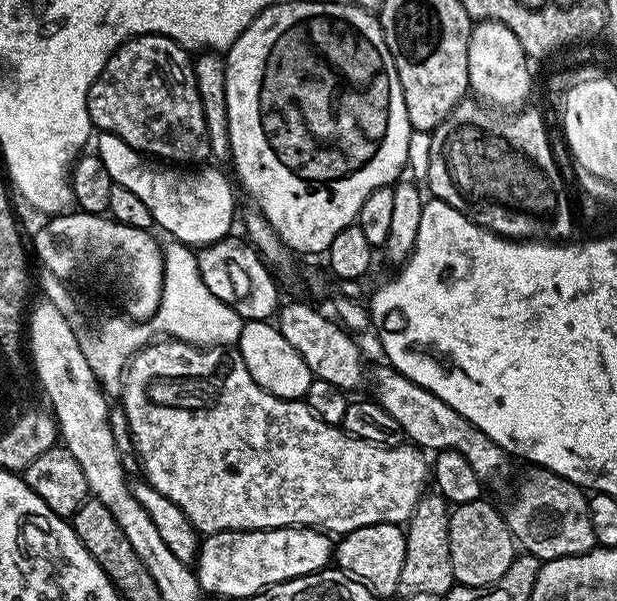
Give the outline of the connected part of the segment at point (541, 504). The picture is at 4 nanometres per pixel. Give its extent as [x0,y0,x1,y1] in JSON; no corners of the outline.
[504,467,596,562]

